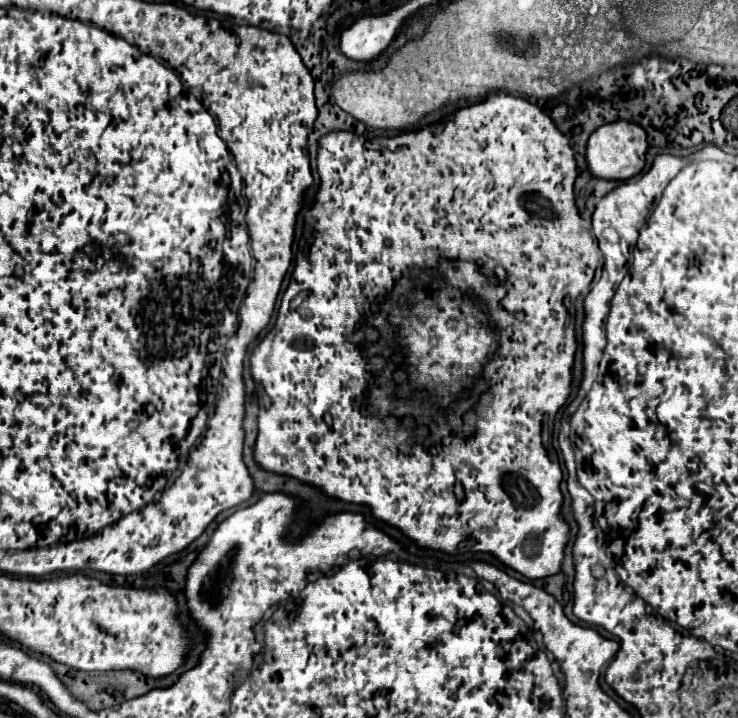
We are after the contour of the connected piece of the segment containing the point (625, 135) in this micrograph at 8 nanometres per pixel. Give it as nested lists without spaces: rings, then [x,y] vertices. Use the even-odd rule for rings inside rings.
[[[616,120],[610,124],[600,126],[588,140],[588,150],[586,150],[586,160],[588,168],[596,178],[604,180],[628,180],[636,174],[642,172],[644,162],[646,162],[646,150],[648,150],[648,140],[646,132],[628,120]]]

